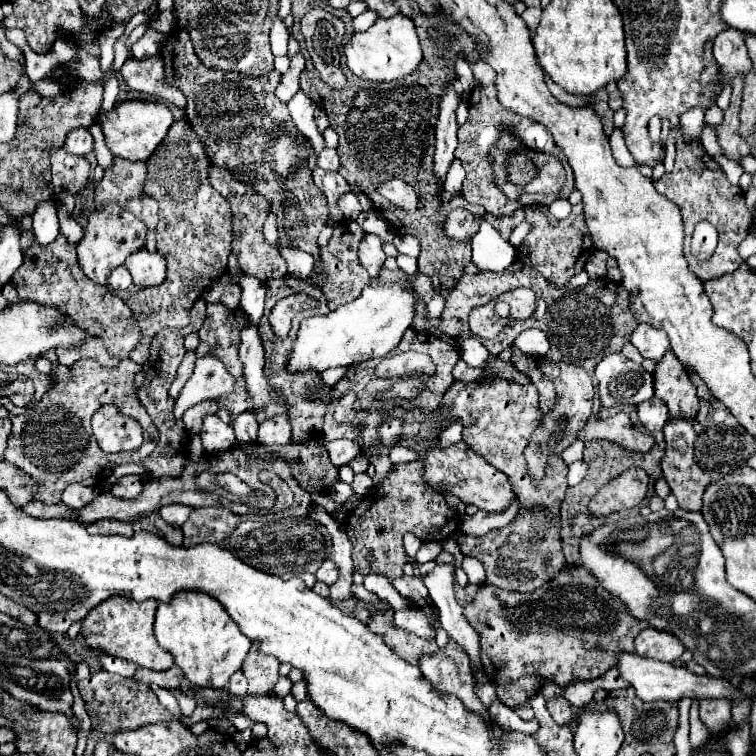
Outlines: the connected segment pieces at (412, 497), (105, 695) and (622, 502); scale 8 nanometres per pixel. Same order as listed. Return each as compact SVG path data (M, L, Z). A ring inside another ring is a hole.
M405 462L405 464L397 464L391 468L391 472L387 474L387 478L369 490L369 494L365 494L359 500L359 506L355 510L347 512L347 518L343 522L343 528L353 544L353 564L355 570L359 570L363 576L367 574L381 574L387 580L395 580L403 576L403 566L409 562L409 556L403 548L403 534L405 532L413 532L419 540L427 542L427 540L437 540L443 542L445 538L449 538L459 526L459 514L449 508L449 504L445 502L445 498L437 492L433 492L425 482L423 482L423 464L421 462ZM367 550L373 552L375 562L367 564L365 562L365 554Z
M105 670L91 674L89 680L81 682L79 692L85 700L87 714L93 720L93 730L97 730L105 736L113 734L117 730L123 730L123 728L133 730L133 728L153 724L153 722L175 720L175 716L159 702L159 698L155 696L155 692L147 684L139 684L139 682L121 678L117 674L105 672Z
M639 468L625 470L619 478L613 478L607 486L599 490L599 494L591 498L589 510L593 514L605 514L613 510L633 508L643 500L647 492L647 484L649 484L649 476L643 470Z

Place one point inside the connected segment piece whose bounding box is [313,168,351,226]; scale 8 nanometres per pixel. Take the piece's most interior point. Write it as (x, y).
(332, 184)

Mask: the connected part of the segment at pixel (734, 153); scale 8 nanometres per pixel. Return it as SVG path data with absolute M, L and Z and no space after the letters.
M737 76L733 80L733 98L731 98L729 108L725 110L725 120L717 128L717 142L723 150L723 154L733 162L741 162L741 158L749 154L747 142L743 142L735 130L739 126L737 114L739 114L739 106L741 106L741 88L743 88L743 76Z

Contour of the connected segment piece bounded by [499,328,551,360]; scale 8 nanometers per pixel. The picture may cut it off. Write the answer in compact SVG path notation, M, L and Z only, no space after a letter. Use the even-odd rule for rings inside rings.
M531 328L531 330L521 332L521 334L515 338L515 342L513 342L505 352L499 354L499 358L507 360L507 358L511 356L511 350L513 350L513 348L519 348L523 354L529 354L529 356L535 356L535 354L537 354L537 356L547 356L547 352L551 350L551 344L549 344L547 336L545 336L541 330Z

